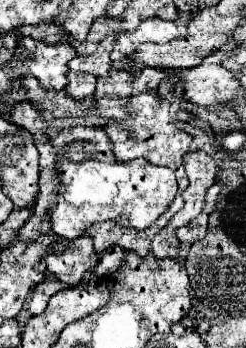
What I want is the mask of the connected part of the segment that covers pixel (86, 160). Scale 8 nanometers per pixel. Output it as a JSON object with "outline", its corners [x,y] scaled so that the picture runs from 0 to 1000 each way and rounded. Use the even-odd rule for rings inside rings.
{"outline":[[[268,368],[211,397],[211,420],[228,437],[244,540],[236,580],[203,609],[203,626],[211,661],[236,678],[301,690],[382,638],[423,632],[472,632],[488,649],[585,661],[683,603],[715,563],[715,506],[691,483],[626,477],[585,454],[537,466],[463,466],[447,397],[431,397],[415,368]]]}

